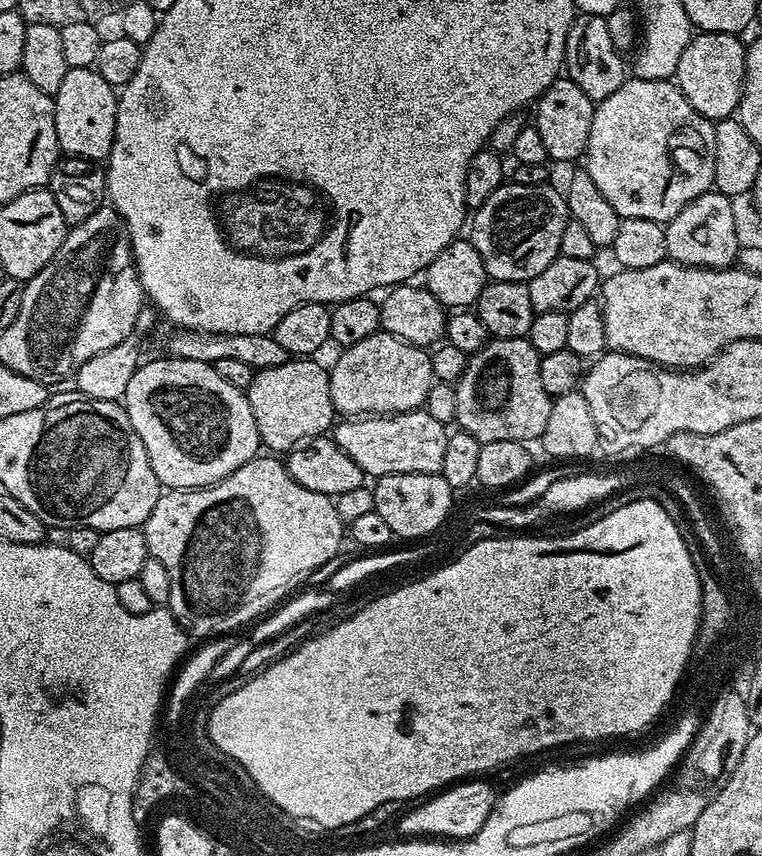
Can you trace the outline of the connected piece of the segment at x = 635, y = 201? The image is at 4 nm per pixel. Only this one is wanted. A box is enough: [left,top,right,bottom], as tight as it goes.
[586,78,715,222]

